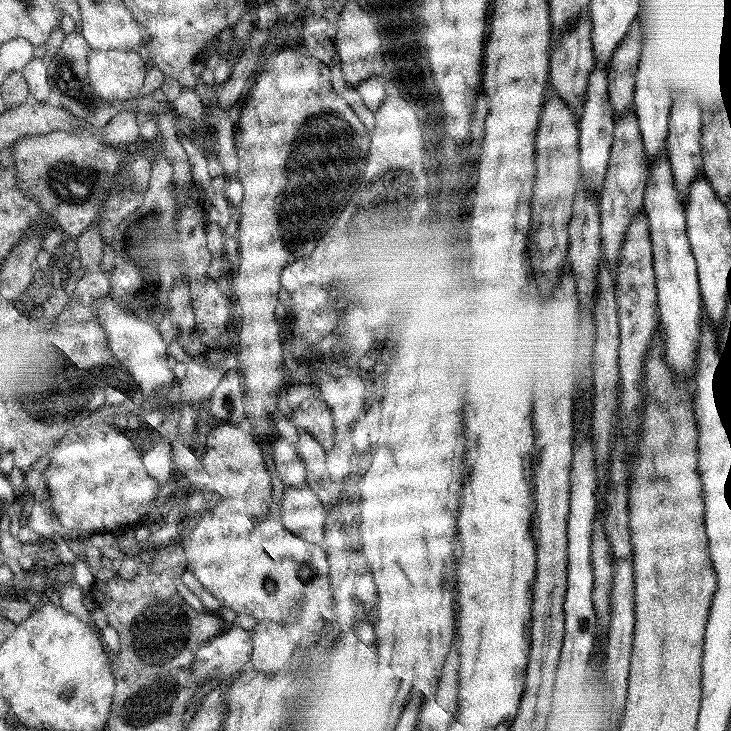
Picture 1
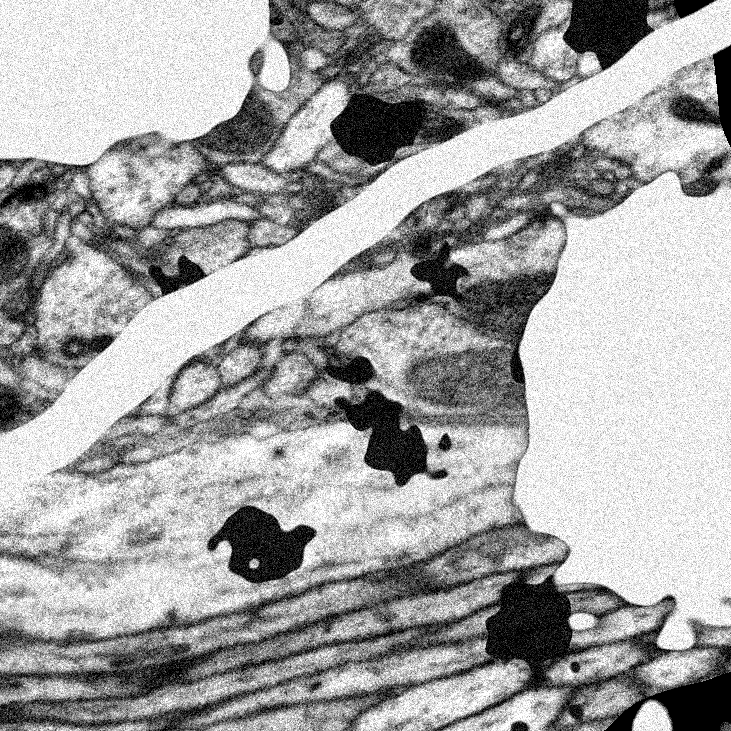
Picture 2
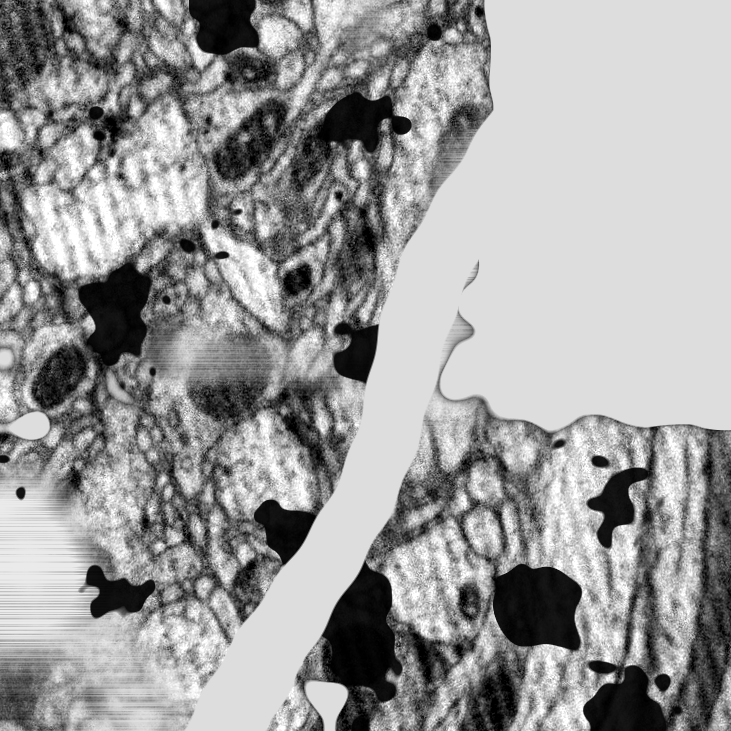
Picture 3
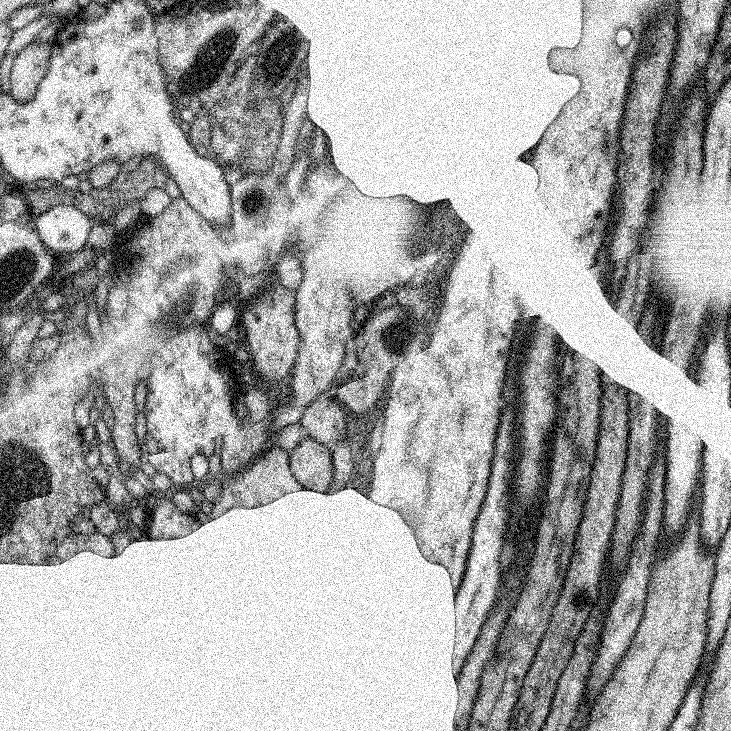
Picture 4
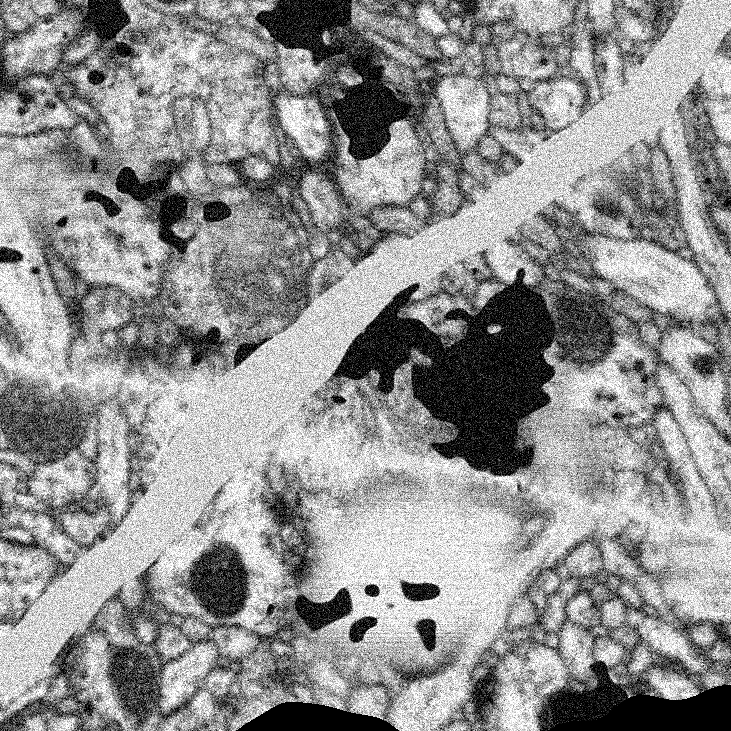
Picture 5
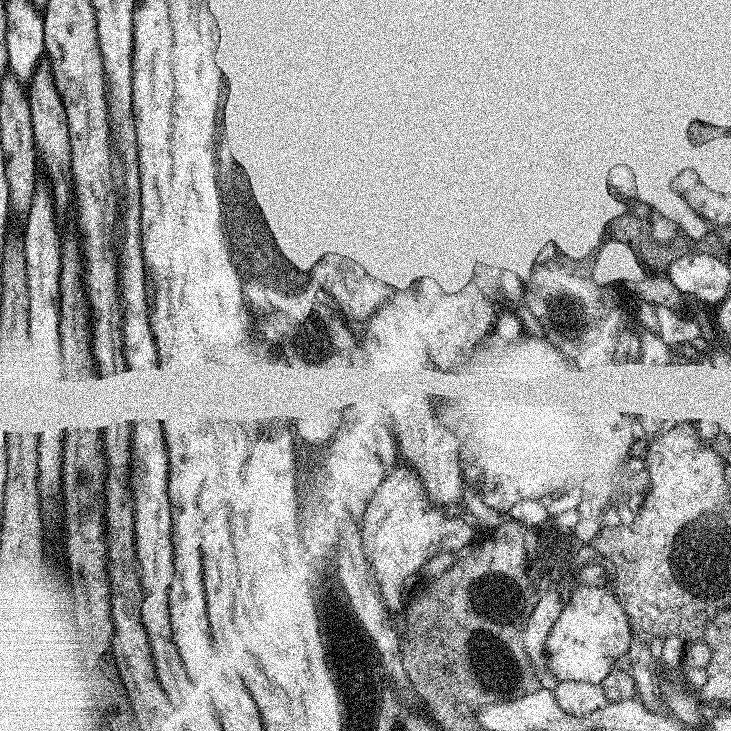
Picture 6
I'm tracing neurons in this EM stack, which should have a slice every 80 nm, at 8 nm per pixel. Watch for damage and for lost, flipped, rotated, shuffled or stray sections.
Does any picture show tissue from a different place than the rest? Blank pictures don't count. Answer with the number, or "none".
5

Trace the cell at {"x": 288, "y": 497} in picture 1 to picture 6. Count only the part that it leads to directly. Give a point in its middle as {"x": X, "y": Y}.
{"x": 362, "y": 474}

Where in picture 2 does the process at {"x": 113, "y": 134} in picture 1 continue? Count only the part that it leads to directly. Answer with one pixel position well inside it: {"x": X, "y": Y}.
{"x": 521, "y": 77}

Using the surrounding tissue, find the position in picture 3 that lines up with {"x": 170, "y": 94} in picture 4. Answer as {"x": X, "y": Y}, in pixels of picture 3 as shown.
{"x": 216, "y": 177}

